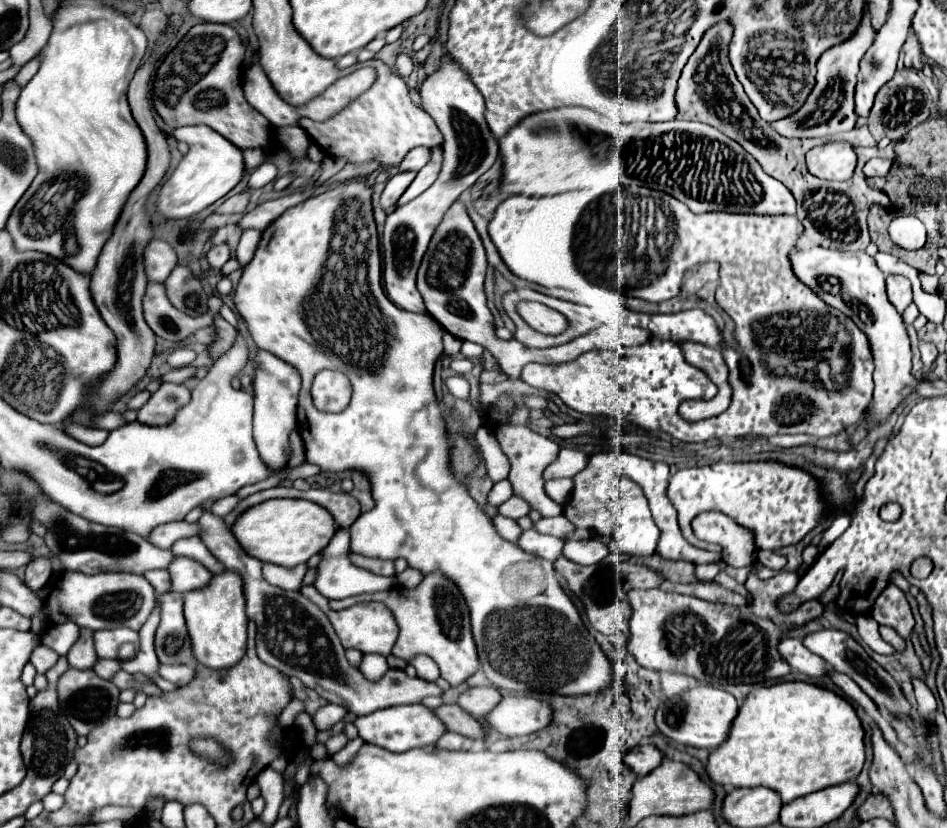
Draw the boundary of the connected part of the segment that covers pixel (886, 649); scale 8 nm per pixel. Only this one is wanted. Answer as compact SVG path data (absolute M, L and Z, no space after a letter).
M860 614L858 620L856 620L856 626L858 626L858 634L860 638L878 654L894 654L894 648L882 640L880 632L878 632L878 622L868 616L868 614Z

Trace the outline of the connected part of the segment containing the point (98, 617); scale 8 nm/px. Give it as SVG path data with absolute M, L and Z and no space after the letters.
M64 572L50 592L44 612L52 624L62 624L70 620L82 628L104 630L126 626L132 630L140 630L148 620L152 608L156 604L156 594L150 582L138 574L80 574L80 572Z

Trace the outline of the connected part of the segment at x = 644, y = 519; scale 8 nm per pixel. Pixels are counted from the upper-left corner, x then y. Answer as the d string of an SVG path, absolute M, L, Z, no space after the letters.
M620 476L612 486L612 494L618 494L622 508L616 534L612 536L618 550L628 556L652 556L656 552L660 530L652 520L644 492L640 486Z

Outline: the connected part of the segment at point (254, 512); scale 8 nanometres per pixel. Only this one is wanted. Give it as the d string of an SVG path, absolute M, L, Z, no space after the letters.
M266 500L258 506L248 508L232 526L240 546L262 562L278 566L296 566L308 562L310 556L322 552L338 530L332 514L310 500Z

